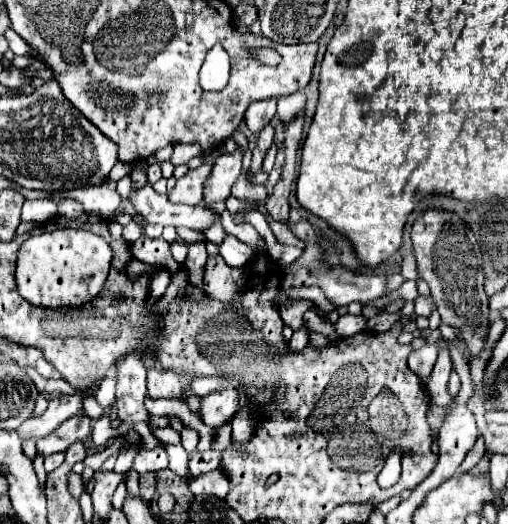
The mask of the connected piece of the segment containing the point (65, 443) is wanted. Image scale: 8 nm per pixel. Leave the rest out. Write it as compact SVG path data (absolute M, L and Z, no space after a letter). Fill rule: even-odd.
M77 413L75 417L67 419L51 437L43 437L43 441L37 441L37 453L51 455L55 451L65 451L75 441L85 441L91 433L89 417L83 413Z

